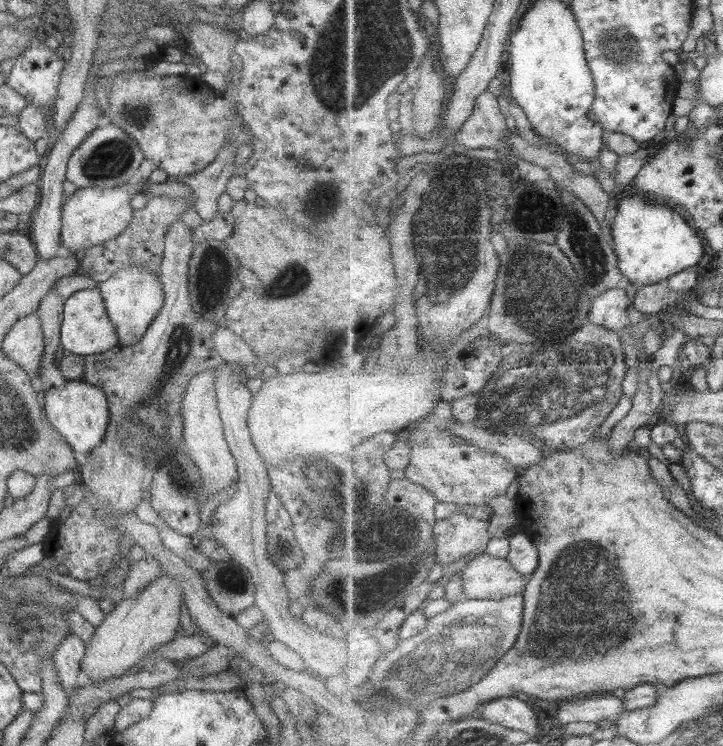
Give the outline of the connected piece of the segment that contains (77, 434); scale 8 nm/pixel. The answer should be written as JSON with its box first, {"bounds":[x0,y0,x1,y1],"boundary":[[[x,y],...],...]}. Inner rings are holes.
{"bounds":[43,379,110,454],"boundary":[[[78,379],[67,380],[60,387],[48,386],[43,393],[43,410],[46,420],[57,430],[62,440],[73,448],[74,452],[88,454],[104,440],[110,420],[110,411],[108,398],[103,390]]]}

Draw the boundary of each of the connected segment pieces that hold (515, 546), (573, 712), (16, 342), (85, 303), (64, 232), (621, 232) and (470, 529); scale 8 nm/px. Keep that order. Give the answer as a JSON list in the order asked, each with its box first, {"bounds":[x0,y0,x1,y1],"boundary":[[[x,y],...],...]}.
[{"bounds":[508,533,541,574],"boundary":[[[526,533],[514,534],[511,538],[512,550],[508,560],[522,571],[522,574],[534,574],[541,565],[541,550],[536,541]]]},{"bounds":[557,694,625,726],"boundary":[[[601,694],[562,703],[557,712],[557,719],[562,726],[573,722],[617,722],[624,712],[625,700],[620,700],[612,694]]]},{"bounds":[2,312,45,378],"boundary":[[[37,312],[19,318],[6,334],[2,350],[32,378],[39,376],[45,355],[45,337]]]},{"bounds":[61,287,120,356],"boundary":[[[98,287],[77,290],[65,300],[61,325],[61,346],[65,351],[82,356],[103,353],[112,347],[120,346],[116,328],[109,320],[101,290]]]},{"bounds":[61,180,146,255],"boundary":[[[146,180],[138,184],[120,184],[112,188],[86,187],[65,198],[62,206],[61,246],[64,253],[80,255],[92,246],[98,246],[121,234],[136,213],[130,201],[140,191],[145,190]]]},{"bounds":[613,197,704,287],"boundary":[[[626,197],[618,206],[613,223],[614,247],[620,256],[620,270],[637,287],[658,284],[684,270],[696,268],[704,254],[704,236],[700,236],[687,216],[674,207],[652,204],[646,197]]]},{"bounds":[435,517,493,565],"boundary":[[[459,517],[438,521],[435,527],[438,562],[444,565],[458,562],[472,554],[485,554],[493,536],[490,534],[490,520],[464,522]]]}]

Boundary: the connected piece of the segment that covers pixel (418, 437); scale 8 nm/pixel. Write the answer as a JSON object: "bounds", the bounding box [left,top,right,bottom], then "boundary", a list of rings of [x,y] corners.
{"bounds":[405,400,521,510],"boundary":[[[441,400],[436,405],[436,408],[434,408],[433,412],[428,415],[424,420],[419,422],[418,424],[420,427],[418,427],[419,431],[416,432],[415,435],[412,435],[412,446],[408,447],[408,454],[410,455],[408,465],[405,468],[406,473],[406,479],[414,482],[415,484],[421,485],[424,488],[427,488],[430,492],[433,492],[441,502],[447,502],[450,504],[458,504],[461,505],[461,510],[463,506],[473,505],[474,507],[483,507],[485,504],[490,505],[492,500],[495,498],[498,498],[499,496],[504,496],[508,494],[508,490],[512,488],[512,484],[514,482],[518,481],[521,475],[521,470],[517,468],[515,464],[512,464],[505,456],[499,455],[498,453],[495,453],[494,451],[486,450],[485,448],[482,448],[481,446],[476,446],[471,444],[468,440],[464,438],[460,438],[459,436],[455,436],[455,434],[449,434],[447,430],[449,429],[449,424],[452,421],[458,421],[455,418],[454,414],[454,405],[447,400]]]}

